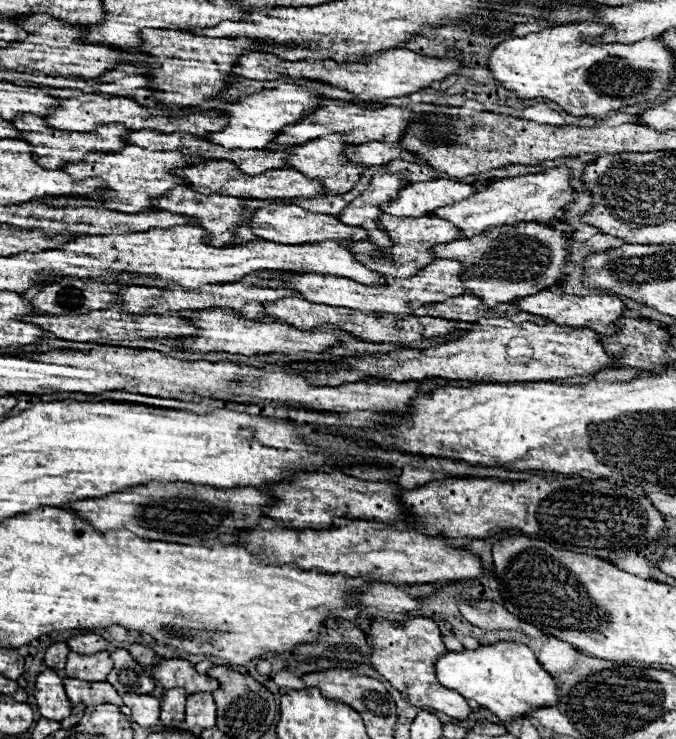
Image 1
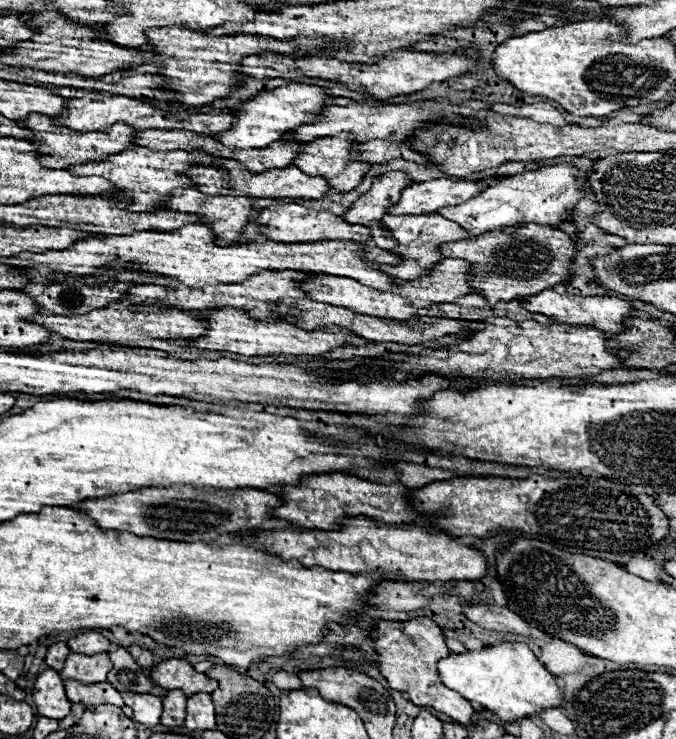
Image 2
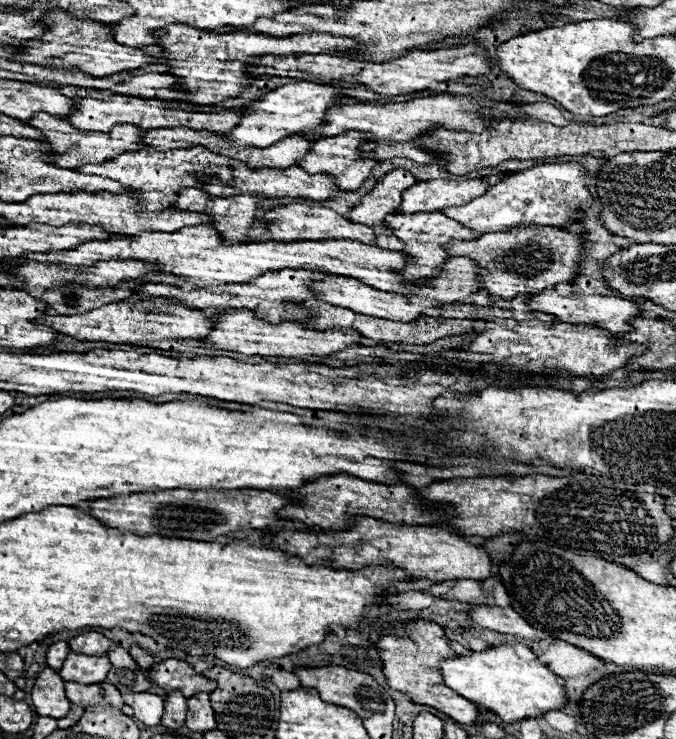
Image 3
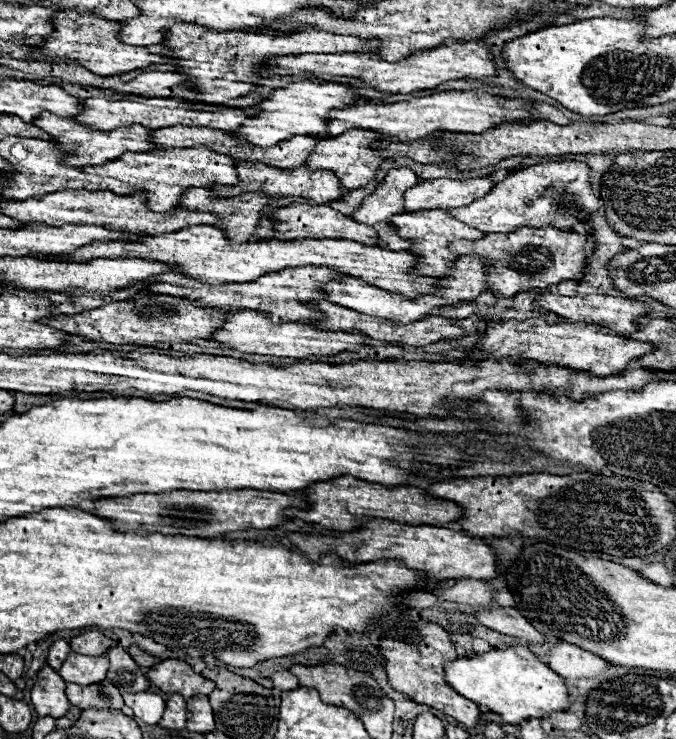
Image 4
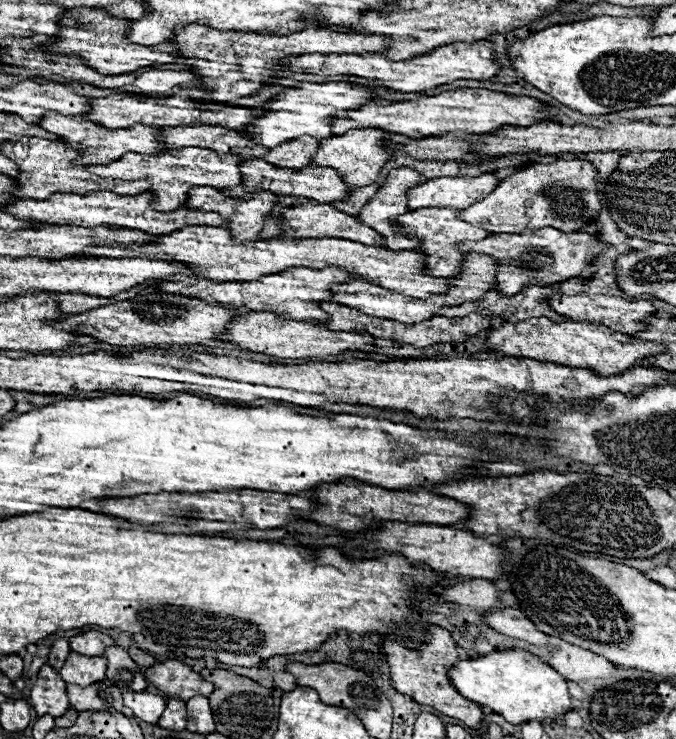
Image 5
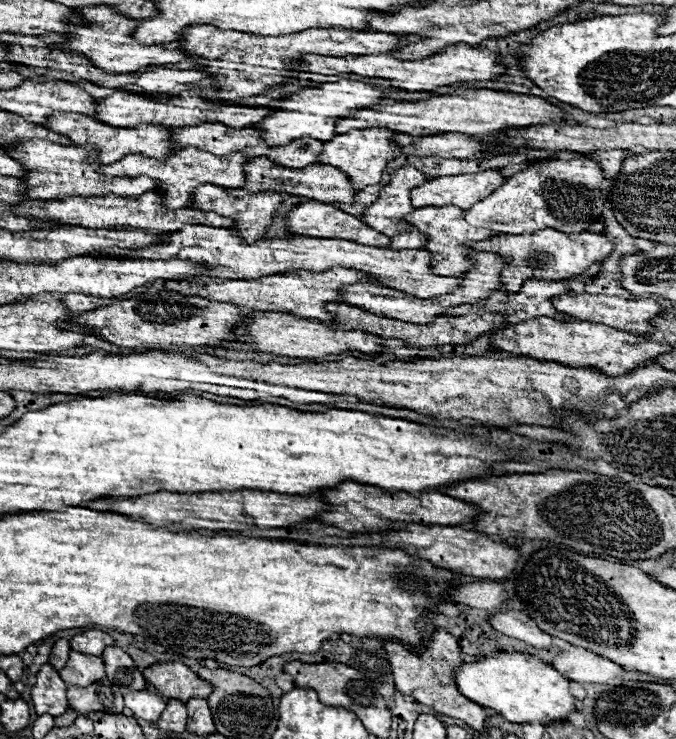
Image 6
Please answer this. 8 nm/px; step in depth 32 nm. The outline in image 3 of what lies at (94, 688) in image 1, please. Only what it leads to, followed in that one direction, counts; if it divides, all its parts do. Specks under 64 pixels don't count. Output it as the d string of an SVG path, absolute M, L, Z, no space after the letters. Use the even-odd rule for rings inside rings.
M66 682L66 696L72 704L80 706L114 706L122 708L124 700L120 692L108 684L108 682L98 682L98 684L78 684L78 682Z

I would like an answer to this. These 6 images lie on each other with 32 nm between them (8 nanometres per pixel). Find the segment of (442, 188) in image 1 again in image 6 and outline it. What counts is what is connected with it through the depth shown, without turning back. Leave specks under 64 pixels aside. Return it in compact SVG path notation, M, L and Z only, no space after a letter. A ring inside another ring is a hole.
M500 170L432 178L410 192L412 208L458 206L468 210L472 204L484 200L490 192L494 192L494 188L498 188L504 180L506 178L500 176Z

